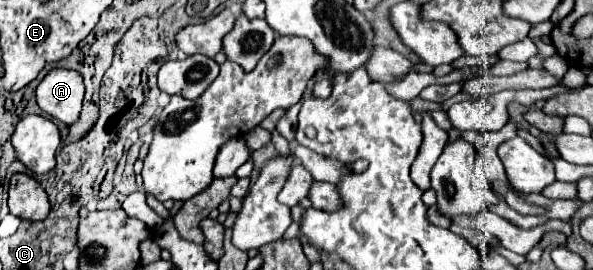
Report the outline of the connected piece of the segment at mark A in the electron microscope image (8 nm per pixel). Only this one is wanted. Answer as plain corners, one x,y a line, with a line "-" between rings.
51,70
41,84
37,86
37,104
39,108
55,118
71,126
81,112
83,102
83,78
75,70

